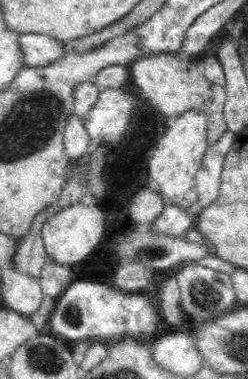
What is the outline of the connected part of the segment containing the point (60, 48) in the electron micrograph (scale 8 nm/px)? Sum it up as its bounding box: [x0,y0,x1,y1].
[17,34,71,67]

